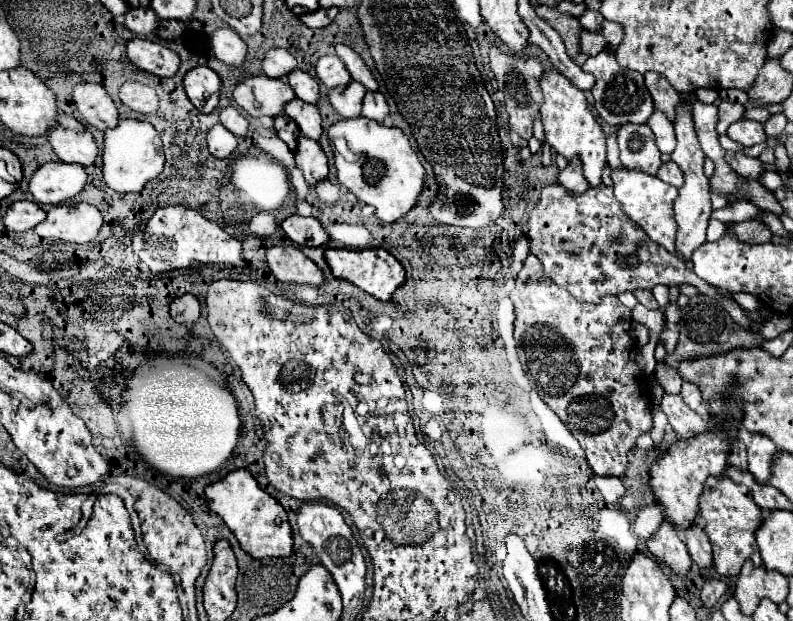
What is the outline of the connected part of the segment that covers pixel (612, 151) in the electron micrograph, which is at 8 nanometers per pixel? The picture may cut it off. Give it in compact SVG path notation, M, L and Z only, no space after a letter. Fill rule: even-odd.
M611 134L606 139L607 145L607 161L609 162L611 169L622 167L622 163L619 159L619 147L616 141L615 134Z

